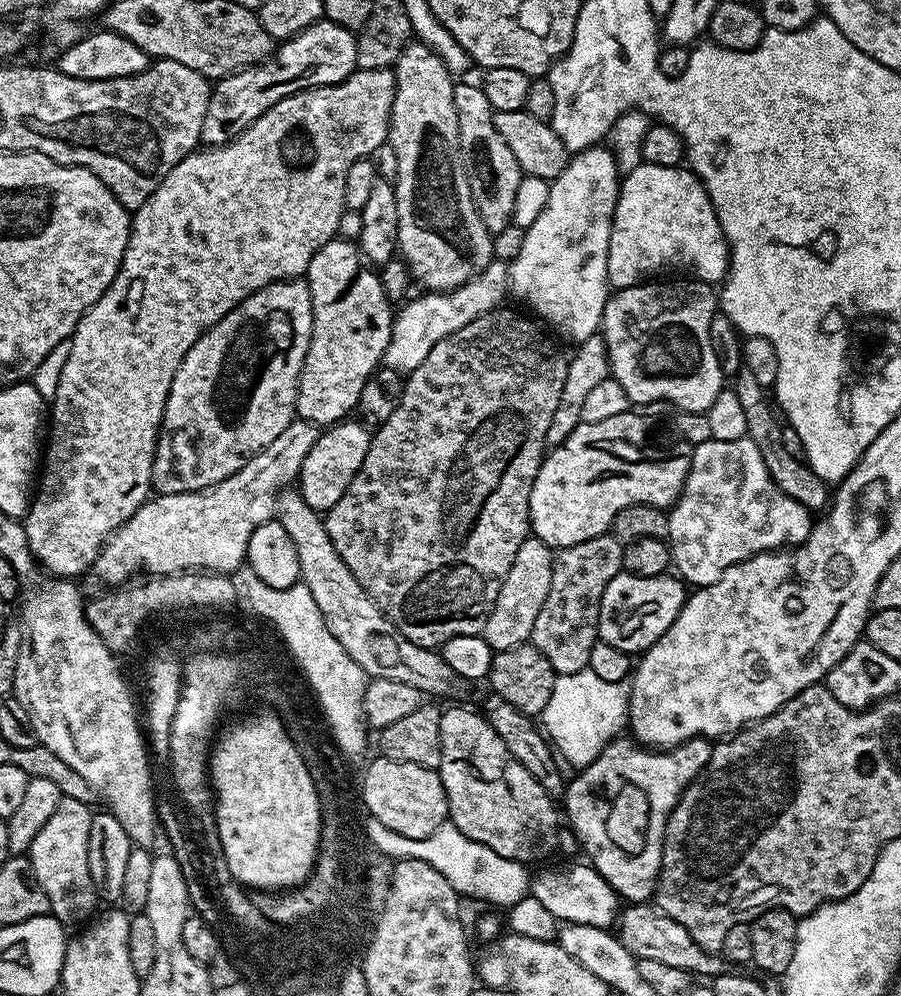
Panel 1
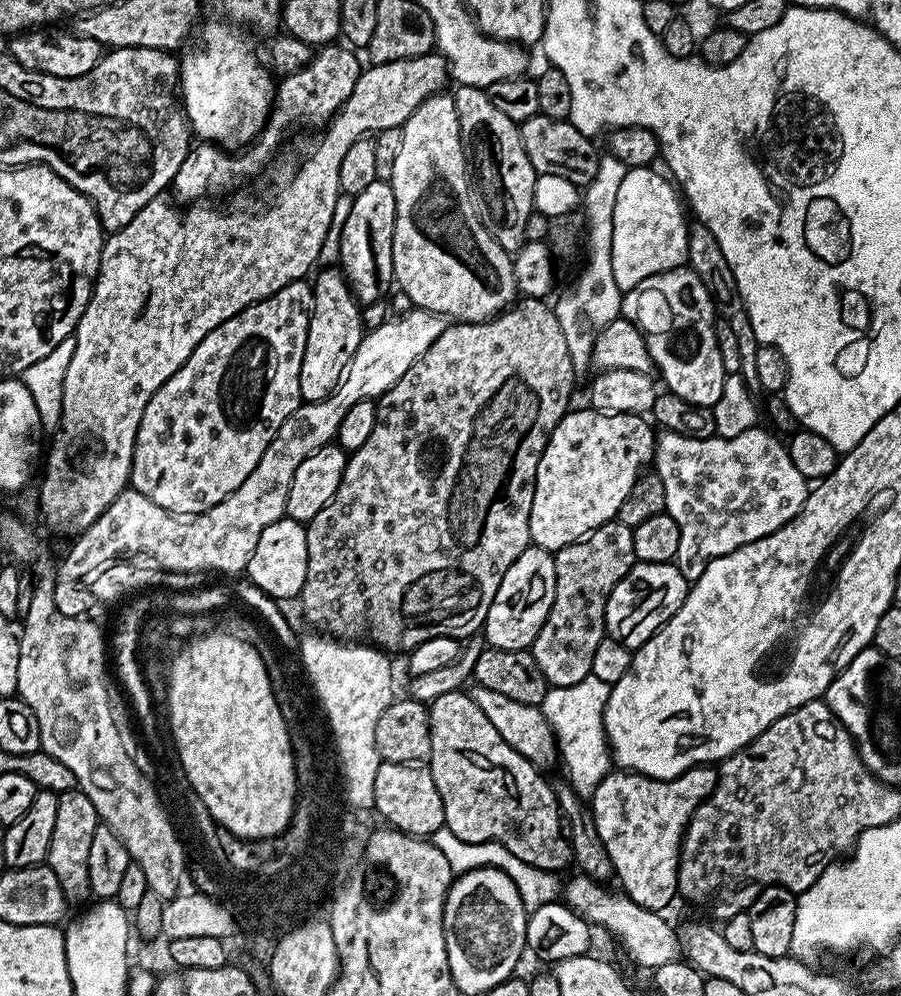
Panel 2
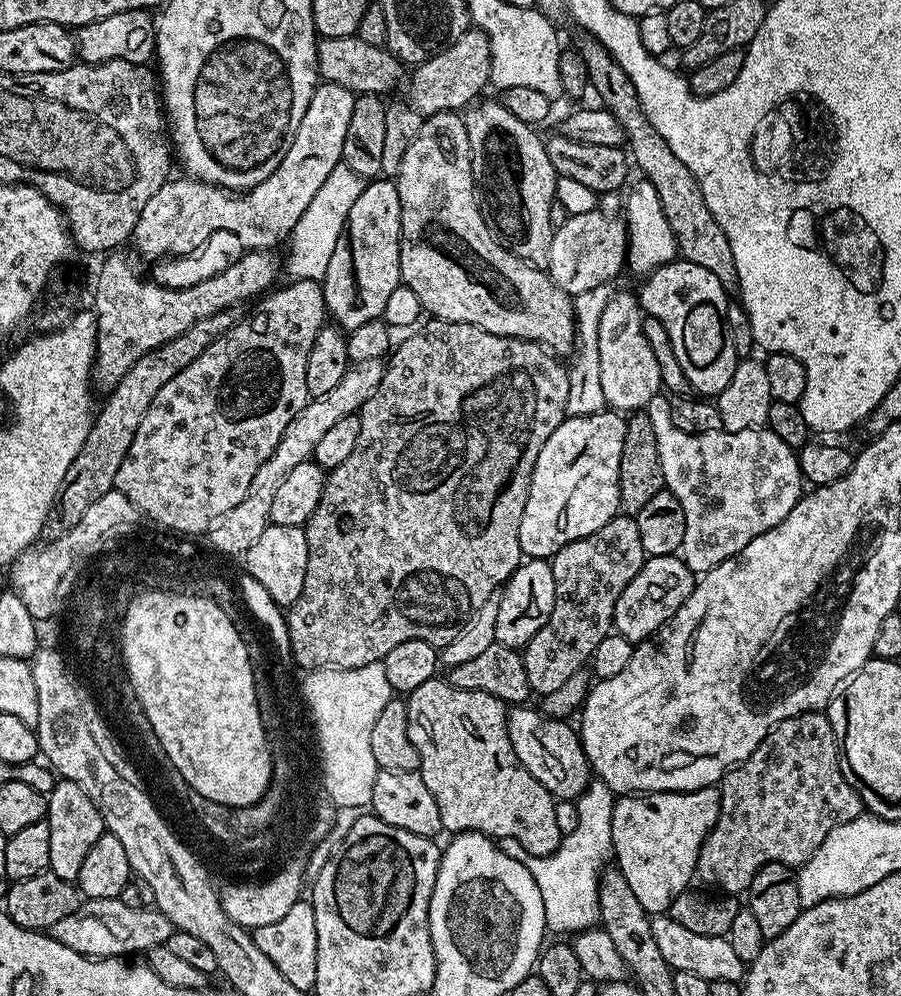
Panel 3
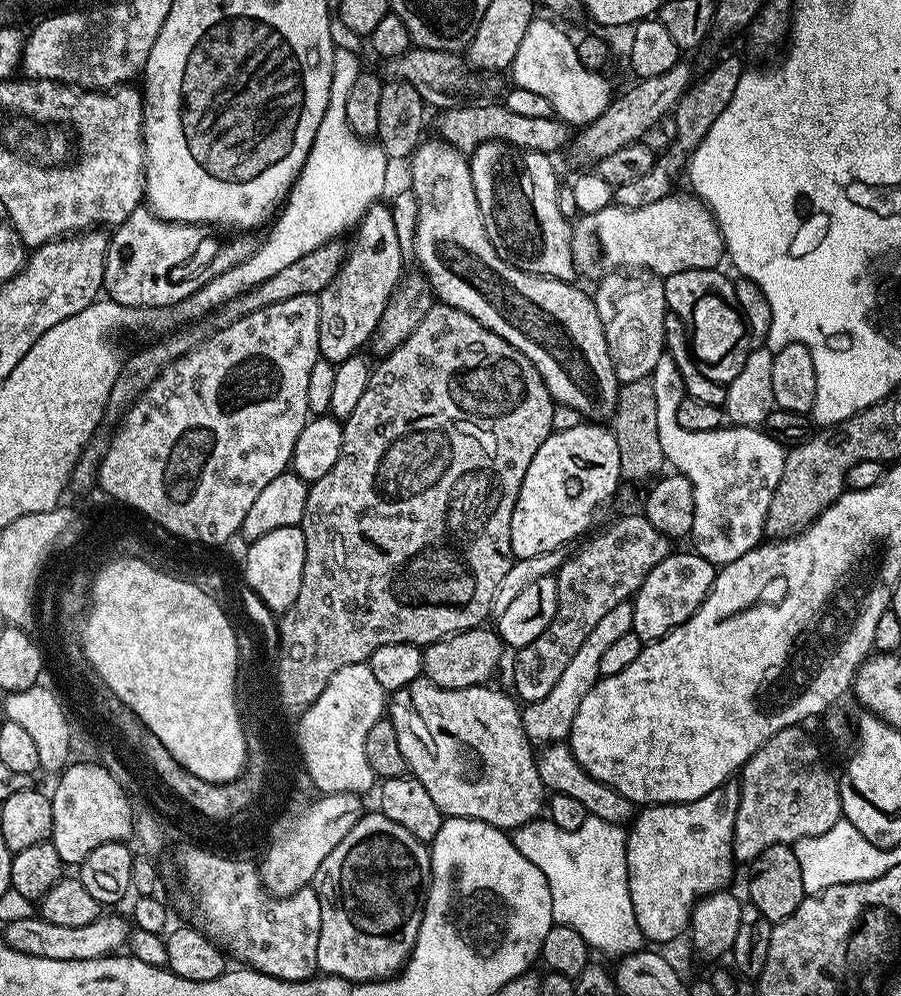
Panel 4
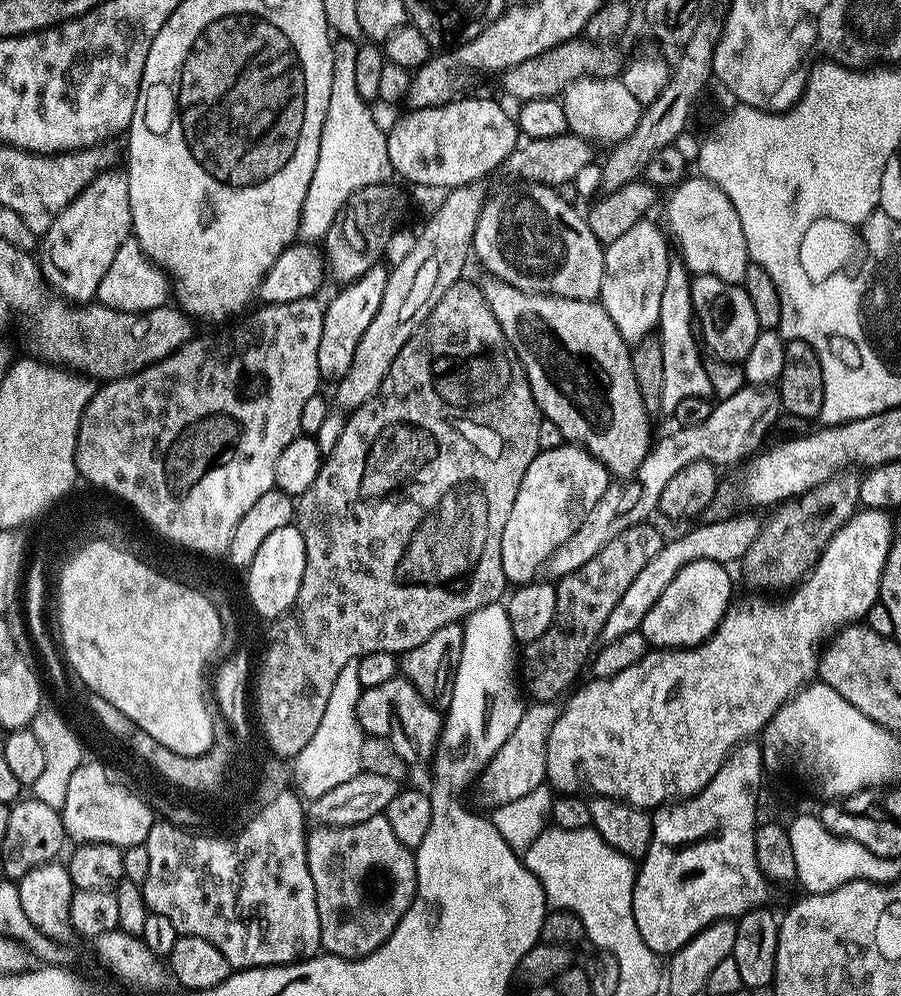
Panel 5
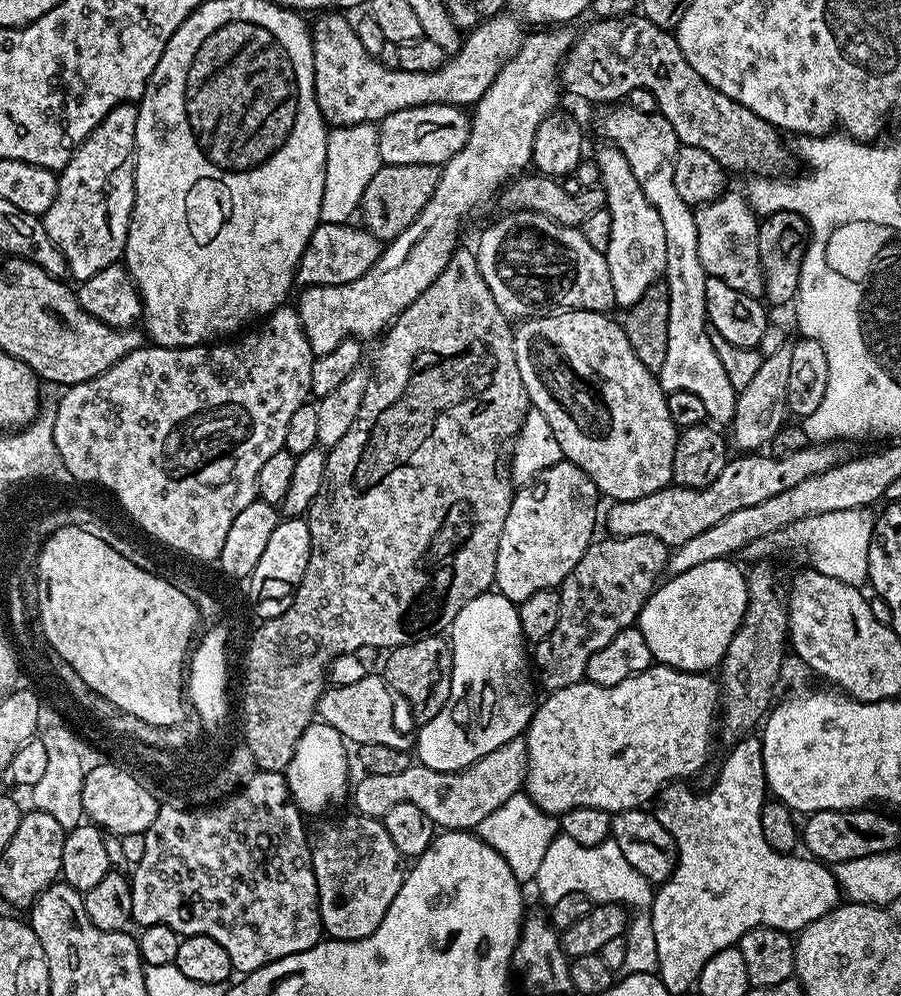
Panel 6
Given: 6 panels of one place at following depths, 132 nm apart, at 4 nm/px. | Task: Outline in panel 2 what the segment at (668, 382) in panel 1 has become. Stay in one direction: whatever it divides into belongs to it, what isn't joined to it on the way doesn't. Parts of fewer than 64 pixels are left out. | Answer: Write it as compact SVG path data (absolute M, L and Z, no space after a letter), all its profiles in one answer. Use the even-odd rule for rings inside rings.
M691 267L671 268L668 272L659 272L638 282L638 286L623 293L621 313L623 319L631 320L644 335L646 350L650 350L655 371L660 371L660 376L664 379L663 387L667 391L678 394L678 398L686 398L686 402L694 402L707 408L718 402L718 397L722 395L725 373L715 334L716 306L712 302L712 295Z

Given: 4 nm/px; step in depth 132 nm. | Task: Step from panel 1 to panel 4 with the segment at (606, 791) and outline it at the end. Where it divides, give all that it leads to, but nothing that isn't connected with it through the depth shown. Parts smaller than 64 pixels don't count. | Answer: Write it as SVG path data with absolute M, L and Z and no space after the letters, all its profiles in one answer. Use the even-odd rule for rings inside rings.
M729 782L710 790L710 794L685 804L654 804L641 807L635 813L626 832L626 862L630 902L634 902L634 918L645 941L668 944L680 935L684 936L689 927L692 908L695 907L698 898L729 887L728 879L732 876L732 864L734 865L734 818L738 810L739 797L739 783Z

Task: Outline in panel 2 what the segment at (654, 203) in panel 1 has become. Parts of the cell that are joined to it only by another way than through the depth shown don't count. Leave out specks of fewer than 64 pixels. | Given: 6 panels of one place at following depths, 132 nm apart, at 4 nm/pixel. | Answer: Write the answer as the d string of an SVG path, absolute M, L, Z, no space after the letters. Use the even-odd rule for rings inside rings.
M655 167L627 169L615 199L613 268L614 279L623 293L654 274L681 267L688 259L690 220L684 217L685 201L677 185L656 171Z

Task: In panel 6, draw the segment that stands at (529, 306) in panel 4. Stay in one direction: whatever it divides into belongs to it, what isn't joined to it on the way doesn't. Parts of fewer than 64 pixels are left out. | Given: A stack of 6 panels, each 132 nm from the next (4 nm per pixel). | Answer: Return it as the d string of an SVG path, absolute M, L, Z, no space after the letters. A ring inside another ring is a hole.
M557 310L551 314L541 314L521 319L515 325L516 357L518 358L518 370L522 374L522 386L526 386L528 403L537 412L541 412L554 432L556 446L559 455L569 460L574 466L578 466L594 482L597 493L601 497L609 496L609 501L619 502L622 500L637 500L646 498L646 494L654 494L658 490L669 487L672 479L672 459L674 458L674 446L678 429L675 422L670 418L668 398L665 389L660 389L657 373L646 370L642 362L638 362L634 350L630 346L630 338L626 338L624 325L619 319L611 320L611 315L602 312L582 312L579 310Z

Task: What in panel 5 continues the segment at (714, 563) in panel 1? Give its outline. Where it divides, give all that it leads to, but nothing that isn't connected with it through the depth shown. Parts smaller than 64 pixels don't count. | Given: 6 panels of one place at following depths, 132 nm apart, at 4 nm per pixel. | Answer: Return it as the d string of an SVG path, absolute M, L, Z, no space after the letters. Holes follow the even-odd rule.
M672 262L668 265L666 287L662 289L662 310L660 311L658 325L658 339L662 346L662 356L676 356L676 360L688 360L688 366L665 367L659 411L661 413L674 414L677 410L678 402L682 402L682 398L687 396L711 397L713 395L712 380L708 377L707 367L704 364L692 366L692 360L702 356L702 348L698 343L697 333L694 331L692 276L683 263L680 262Z

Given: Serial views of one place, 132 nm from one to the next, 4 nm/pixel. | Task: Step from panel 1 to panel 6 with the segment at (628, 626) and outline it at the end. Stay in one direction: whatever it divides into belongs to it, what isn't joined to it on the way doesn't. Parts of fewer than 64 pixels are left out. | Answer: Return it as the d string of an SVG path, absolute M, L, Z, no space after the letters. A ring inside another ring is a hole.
M728 558L702 562L702 566L694 566L694 570L675 573L668 578L672 580L665 579L648 597L640 612L638 627L646 638L646 646L650 646L650 654L656 664L665 664L666 667L677 668L680 672L705 674L719 669L730 640L734 638L748 609L748 577L743 567L740 569L732 563L736 562Z

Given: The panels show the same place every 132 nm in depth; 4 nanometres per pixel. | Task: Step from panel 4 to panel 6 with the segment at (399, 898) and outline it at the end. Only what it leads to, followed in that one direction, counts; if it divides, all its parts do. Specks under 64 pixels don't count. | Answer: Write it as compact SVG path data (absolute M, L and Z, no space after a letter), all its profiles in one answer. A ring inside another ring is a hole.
M351 815L322 825L310 840L312 869L320 899L320 923L334 940L361 940L374 934L382 918L386 918L390 902L398 898L406 875L405 861L398 846L390 842L383 819Z

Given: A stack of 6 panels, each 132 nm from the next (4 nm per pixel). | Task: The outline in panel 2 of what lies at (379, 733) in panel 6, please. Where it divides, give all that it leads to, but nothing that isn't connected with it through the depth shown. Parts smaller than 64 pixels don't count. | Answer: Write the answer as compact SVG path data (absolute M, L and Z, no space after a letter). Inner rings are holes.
M467 691L447 692L434 698L428 704L430 718L430 758L426 767L432 773L434 786L442 794L444 827L449 828L462 842L490 842L496 840L510 854L522 858L530 866L547 872L563 873L567 864L573 863L572 845L561 835L559 820L562 817L556 801L556 793L551 783L547 784L542 777L536 776L538 769L518 750L514 750L494 730L490 718L472 700Z

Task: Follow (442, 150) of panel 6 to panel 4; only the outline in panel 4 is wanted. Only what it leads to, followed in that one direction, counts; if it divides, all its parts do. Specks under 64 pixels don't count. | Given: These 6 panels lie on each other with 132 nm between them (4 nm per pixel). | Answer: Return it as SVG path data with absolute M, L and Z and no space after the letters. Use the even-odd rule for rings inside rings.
M496 102L488 106L459 105L445 109L439 116L439 137L453 148L465 154L474 152L481 144L489 142L505 143L514 148L534 149L537 152L556 153L570 144L570 128L562 120L551 116L546 118L523 117L503 104Z

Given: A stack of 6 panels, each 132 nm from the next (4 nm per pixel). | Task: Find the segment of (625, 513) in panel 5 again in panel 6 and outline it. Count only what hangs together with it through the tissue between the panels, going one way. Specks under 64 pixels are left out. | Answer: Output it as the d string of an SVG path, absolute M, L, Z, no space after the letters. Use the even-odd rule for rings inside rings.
M784 347L778 350L773 356L764 356L762 366L758 366L758 374L754 374L750 386L739 389L736 397L736 415L730 421L732 427L732 436L730 432L730 440L733 445L736 444L740 450L760 450L763 446L771 445L774 434L778 434L778 430L783 428L789 419L788 411L788 391L790 390L790 356L792 354L791 347Z

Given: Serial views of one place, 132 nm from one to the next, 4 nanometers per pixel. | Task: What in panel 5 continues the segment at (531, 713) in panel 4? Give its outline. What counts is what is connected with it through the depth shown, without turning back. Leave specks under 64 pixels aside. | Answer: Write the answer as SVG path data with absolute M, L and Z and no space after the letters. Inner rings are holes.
M734 516L730 520L712 520L709 524L697 523L692 526L697 526L697 528L692 528L689 532L674 537L673 540L671 537L664 543L662 550L658 550L658 555L638 573L638 578L634 578L634 582L630 582L626 594L622 594L622 598L618 598L618 603L614 606L610 618L606 618L606 626L602 630L600 640L604 644L609 644L614 642L614 638L622 638L622 634L638 632L646 614L650 614L654 602L658 602L658 598L662 598L662 590L666 590L666 586L670 586L670 582L674 582L674 578L678 574L678 570L682 570L682 566L703 560L732 566L743 560L746 550L750 550L750 542L754 542L754 538L758 538L761 523L761 517ZM532 702L525 707L522 720L514 734L502 743L501 748L478 777L480 800L488 810L500 808L506 802L518 802L518 798L538 790L546 780L546 742L550 730L560 716L561 705L556 702Z

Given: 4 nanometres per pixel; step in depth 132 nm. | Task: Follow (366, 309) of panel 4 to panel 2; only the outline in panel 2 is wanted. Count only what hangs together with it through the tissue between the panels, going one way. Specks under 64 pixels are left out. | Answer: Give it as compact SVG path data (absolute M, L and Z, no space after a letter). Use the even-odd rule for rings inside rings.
M375 180L362 190L362 194L351 197L349 217L340 232L339 267L344 279L352 285L352 293L361 305L378 302L389 295L394 281L394 222L396 221L396 199L391 183L387 180Z

